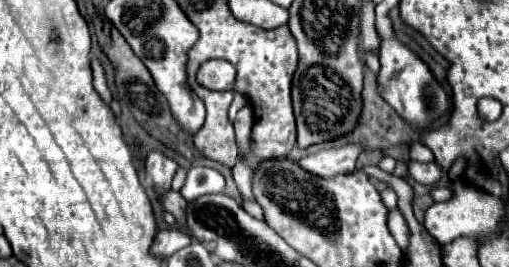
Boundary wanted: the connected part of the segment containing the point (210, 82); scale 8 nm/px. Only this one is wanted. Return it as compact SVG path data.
M209 60L203 63L196 75L197 81L210 90L233 89L235 77L235 68L224 60Z

